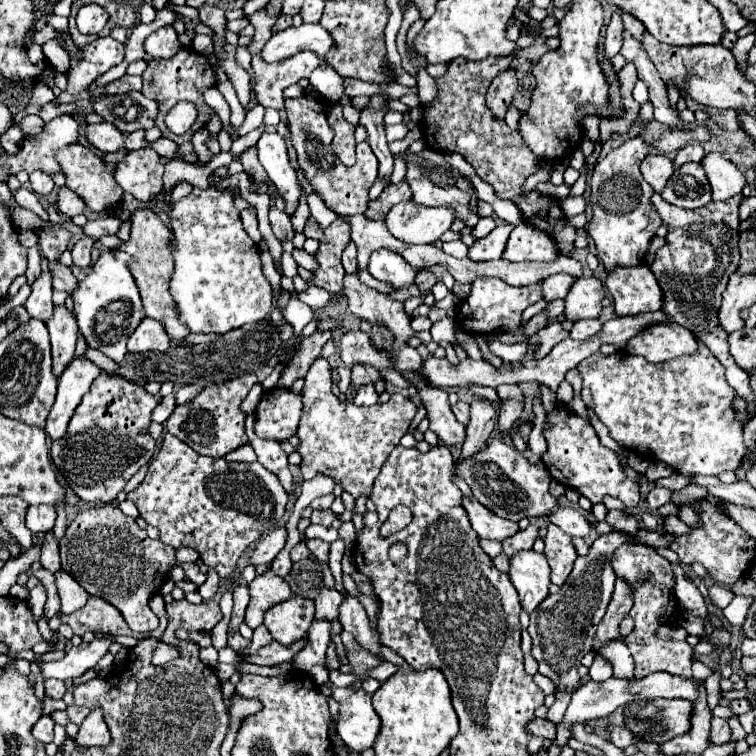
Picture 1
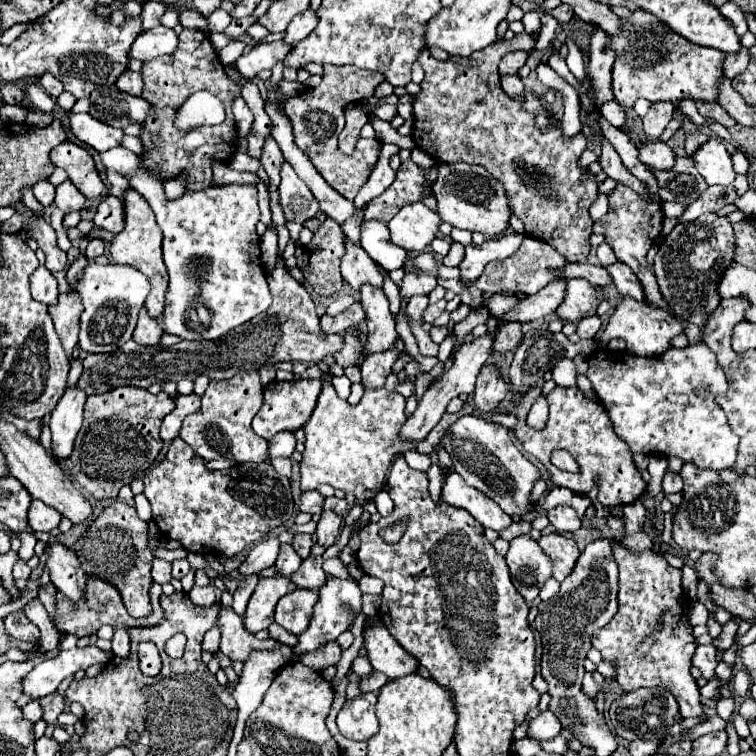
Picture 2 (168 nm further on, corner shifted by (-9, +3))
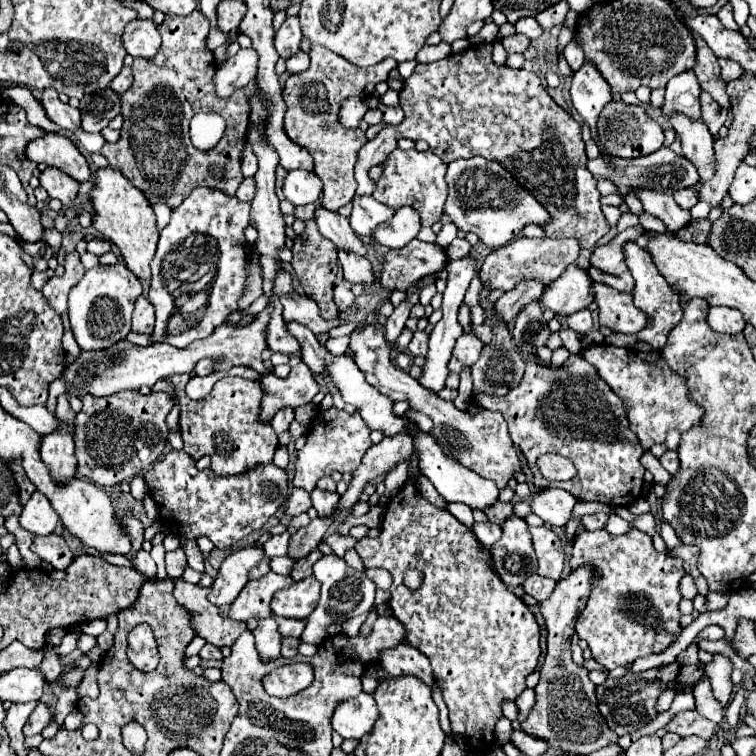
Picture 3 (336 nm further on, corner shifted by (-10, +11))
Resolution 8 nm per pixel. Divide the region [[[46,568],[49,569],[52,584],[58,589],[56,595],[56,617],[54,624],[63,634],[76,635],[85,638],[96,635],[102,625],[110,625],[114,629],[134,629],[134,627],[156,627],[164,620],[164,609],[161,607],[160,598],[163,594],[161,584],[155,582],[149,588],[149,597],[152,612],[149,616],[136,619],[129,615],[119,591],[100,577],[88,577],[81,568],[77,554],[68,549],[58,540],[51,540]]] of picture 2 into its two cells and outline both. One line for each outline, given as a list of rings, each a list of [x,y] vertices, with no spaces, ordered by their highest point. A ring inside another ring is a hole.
[[[51,540],[46,568],[52,584],[72,602],[81,601],[87,592],[87,578],[77,554],[58,540]]]
[[[100,577],[87,578],[87,592],[81,601],[72,602],[63,593],[57,592],[56,595],[56,617],[54,624],[59,632],[63,634],[76,635],[78,638],[85,638],[88,635],[96,635],[102,625],[110,625],[114,629],[134,629],[134,627],[156,627],[164,620],[164,609],[161,607],[160,598],[163,594],[161,584],[155,582],[149,588],[149,597],[152,605],[152,612],[149,616],[136,619],[129,615],[119,591],[107,581],[103,581]]]

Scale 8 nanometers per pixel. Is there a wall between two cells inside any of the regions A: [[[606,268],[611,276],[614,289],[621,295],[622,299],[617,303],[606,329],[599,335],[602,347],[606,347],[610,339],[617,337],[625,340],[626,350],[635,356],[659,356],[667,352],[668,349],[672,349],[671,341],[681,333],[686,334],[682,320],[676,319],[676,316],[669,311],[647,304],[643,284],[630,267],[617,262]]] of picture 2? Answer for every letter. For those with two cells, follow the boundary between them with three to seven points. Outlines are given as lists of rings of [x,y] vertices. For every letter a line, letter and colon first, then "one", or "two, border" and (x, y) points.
A: two, border (622, 298), (624, 296), (633, 297), (646, 303)

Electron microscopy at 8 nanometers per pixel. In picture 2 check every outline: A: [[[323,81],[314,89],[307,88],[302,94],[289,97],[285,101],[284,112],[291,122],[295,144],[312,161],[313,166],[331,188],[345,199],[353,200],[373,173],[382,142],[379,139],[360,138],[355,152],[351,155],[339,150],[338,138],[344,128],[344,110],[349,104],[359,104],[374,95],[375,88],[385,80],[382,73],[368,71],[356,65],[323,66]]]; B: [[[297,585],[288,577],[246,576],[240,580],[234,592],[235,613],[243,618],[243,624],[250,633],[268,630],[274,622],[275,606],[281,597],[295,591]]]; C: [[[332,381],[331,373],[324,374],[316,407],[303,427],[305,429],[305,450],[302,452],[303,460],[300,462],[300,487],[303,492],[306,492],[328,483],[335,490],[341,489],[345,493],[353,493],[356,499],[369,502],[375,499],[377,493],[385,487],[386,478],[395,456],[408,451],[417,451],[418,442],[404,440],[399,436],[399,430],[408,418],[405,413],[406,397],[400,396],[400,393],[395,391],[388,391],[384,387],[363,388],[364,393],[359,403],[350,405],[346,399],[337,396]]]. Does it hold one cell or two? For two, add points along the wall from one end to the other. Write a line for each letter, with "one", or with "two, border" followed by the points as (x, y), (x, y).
A: one
B: two, border (259, 577), (246, 604), (243, 618)
C: one

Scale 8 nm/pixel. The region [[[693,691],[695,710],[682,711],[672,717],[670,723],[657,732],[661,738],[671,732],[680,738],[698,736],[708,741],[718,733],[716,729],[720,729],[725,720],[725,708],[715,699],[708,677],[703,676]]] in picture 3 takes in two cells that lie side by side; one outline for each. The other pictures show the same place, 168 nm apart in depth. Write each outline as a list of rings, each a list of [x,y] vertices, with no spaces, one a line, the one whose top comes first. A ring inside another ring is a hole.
[[[703,676],[695,684],[693,691],[694,699],[696,699],[695,711],[706,720],[722,725],[725,720],[725,708],[715,699],[708,677]]]
[[[688,710],[679,712],[675,717],[672,717],[670,723],[662,727],[657,734],[660,734],[662,738],[665,733],[671,732],[680,735],[680,738],[698,736],[708,741],[718,733],[716,729],[720,729],[720,727],[721,725],[706,720],[695,710]]]

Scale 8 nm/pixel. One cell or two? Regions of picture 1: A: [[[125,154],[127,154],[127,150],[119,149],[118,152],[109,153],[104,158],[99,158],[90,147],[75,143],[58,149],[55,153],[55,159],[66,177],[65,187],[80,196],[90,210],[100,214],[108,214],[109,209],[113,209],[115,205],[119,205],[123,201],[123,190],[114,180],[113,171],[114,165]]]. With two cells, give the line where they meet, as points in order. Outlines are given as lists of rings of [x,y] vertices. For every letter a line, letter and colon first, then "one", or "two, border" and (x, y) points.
A: one

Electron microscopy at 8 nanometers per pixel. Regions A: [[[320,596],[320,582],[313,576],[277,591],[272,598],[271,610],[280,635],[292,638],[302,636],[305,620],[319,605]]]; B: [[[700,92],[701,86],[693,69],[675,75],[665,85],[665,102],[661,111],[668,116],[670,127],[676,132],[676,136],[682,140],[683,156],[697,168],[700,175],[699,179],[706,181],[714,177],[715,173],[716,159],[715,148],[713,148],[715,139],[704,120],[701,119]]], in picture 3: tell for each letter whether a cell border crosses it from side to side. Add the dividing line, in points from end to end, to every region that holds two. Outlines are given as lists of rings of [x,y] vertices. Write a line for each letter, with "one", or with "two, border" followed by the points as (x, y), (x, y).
A: two, border (275, 616), (281, 615), (305, 619)
B: two, border (668, 116), (673, 112), (681, 112), (687, 116), (700, 118)

